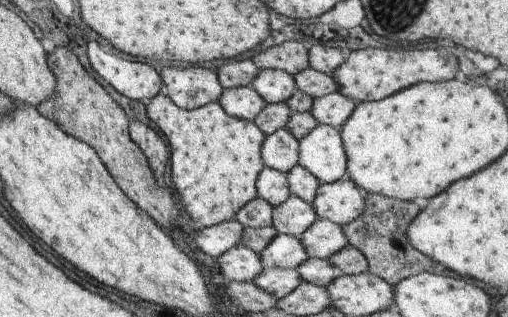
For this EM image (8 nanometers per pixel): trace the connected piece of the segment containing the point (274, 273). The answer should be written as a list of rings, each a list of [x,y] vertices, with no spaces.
[[[264,268],[264,271],[253,281],[261,291],[273,295],[278,300],[295,291],[302,282],[296,268]]]

